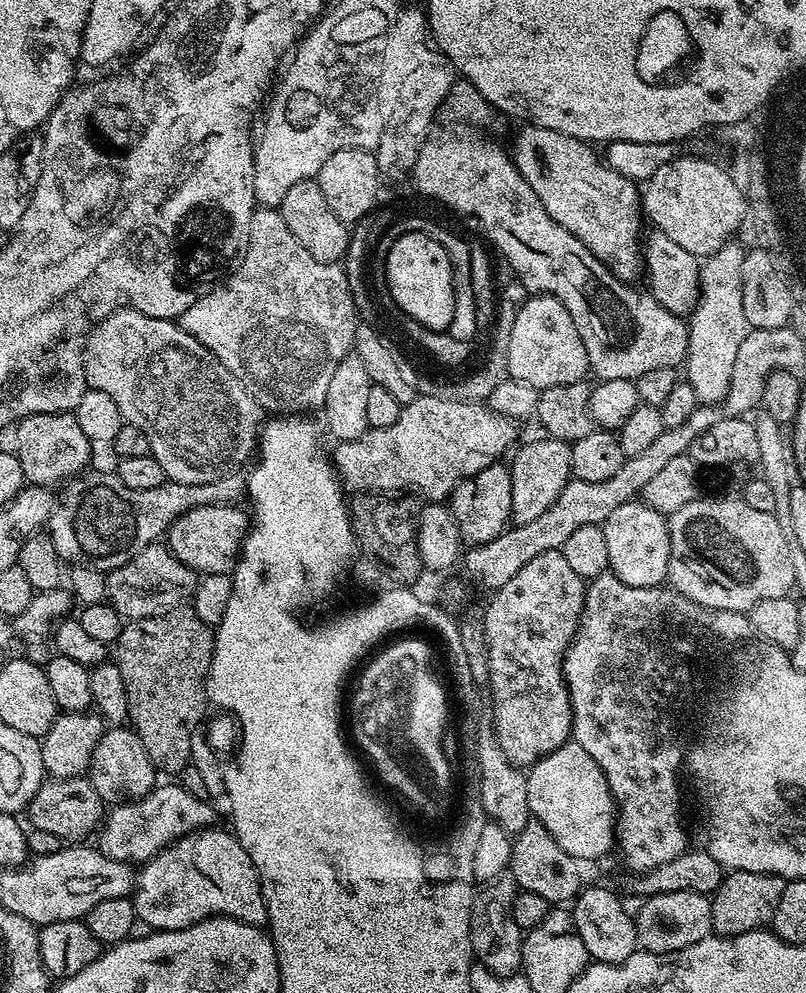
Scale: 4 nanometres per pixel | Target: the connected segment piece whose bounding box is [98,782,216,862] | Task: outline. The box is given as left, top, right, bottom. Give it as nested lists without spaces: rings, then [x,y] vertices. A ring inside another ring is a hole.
[[[176,782],[163,784],[135,802],[121,803],[113,807],[116,808],[113,812],[111,809],[110,819],[107,821],[108,829],[106,824],[98,836],[98,840],[108,842],[102,850],[112,850],[112,856],[117,859],[125,859],[130,854],[133,861],[147,862],[173,841],[180,840],[192,832],[211,829],[215,825],[212,823],[216,820],[216,812],[207,804],[209,801],[205,797],[190,794]]]

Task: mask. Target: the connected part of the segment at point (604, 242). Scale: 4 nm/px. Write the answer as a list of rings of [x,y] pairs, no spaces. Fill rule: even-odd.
[[[524,126],[516,136],[516,145],[511,145],[510,155],[516,161],[516,168],[530,182],[534,194],[546,206],[546,214],[558,222],[570,234],[574,234],[606,265],[615,276],[625,282],[635,281],[635,276],[642,272],[642,236],[640,240],[640,218],[642,220],[642,192],[637,181],[628,180],[611,164],[602,159],[599,151],[595,152],[591,143],[573,136],[562,134],[558,130]]]

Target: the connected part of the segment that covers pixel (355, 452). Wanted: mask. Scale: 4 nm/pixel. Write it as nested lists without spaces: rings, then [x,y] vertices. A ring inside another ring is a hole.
[[[417,395],[400,409],[396,422],[382,428],[369,428],[358,439],[341,441],[332,457],[332,464],[339,481],[353,492],[379,492],[392,494],[394,490],[416,486],[418,493],[430,502],[447,499],[453,489],[481,469],[500,458],[500,454],[518,436],[517,423],[507,416],[500,416],[481,401],[448,400],[437,396]]]

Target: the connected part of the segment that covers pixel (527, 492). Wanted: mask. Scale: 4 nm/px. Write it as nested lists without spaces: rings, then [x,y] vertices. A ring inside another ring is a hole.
[[[542,436],[540,440],[534,440],[524,445],[516,454],[514,464],[510,466],[512,474],[512,492],[511,492],[511,521],[517,525],[528,525],[540,514],[544,514],[554,501],[558,494],[565,488],[571,479],[572,451],[571,445],[567,441],[556,440],[549,436]]]

